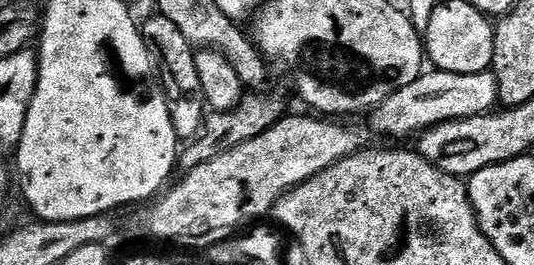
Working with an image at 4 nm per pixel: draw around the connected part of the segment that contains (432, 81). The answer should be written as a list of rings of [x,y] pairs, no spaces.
[[[430,70],[418,81],[392,93],[381,106],[369,113],[369,127],[382,136],[410,136],[422,134],[449,120],[468,119],[489,113],[498,104],[498,80],[493,71],[480,74],[452,74]]]

